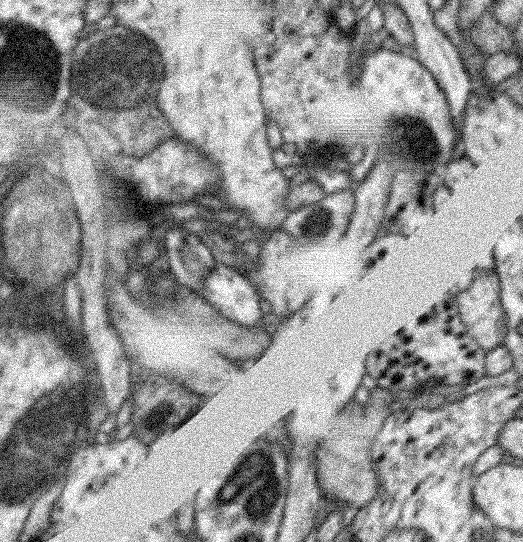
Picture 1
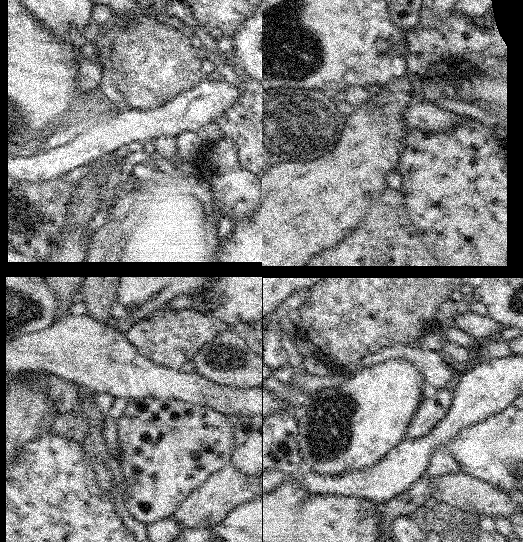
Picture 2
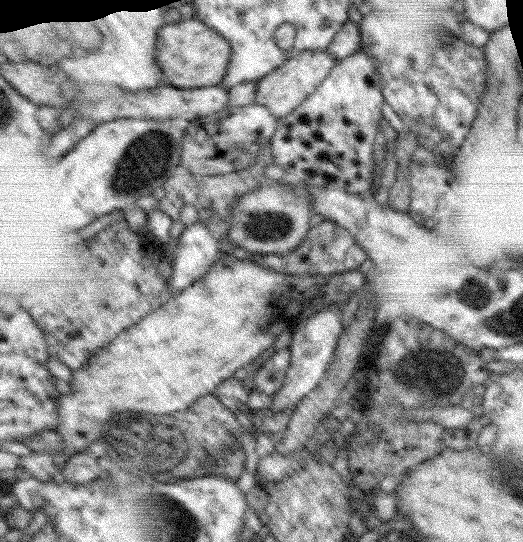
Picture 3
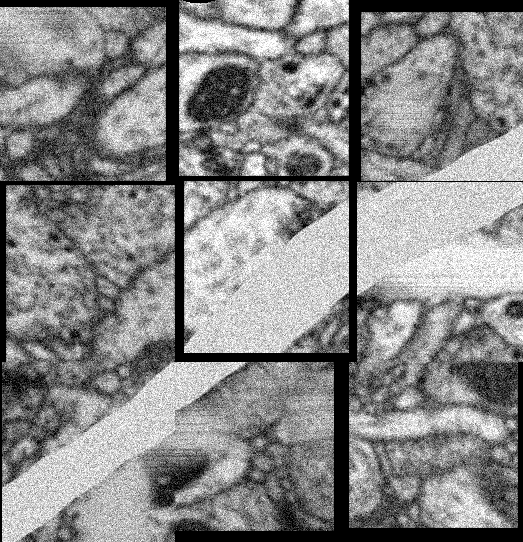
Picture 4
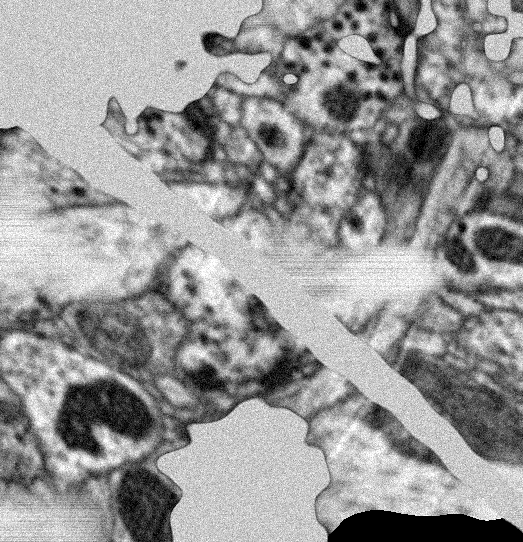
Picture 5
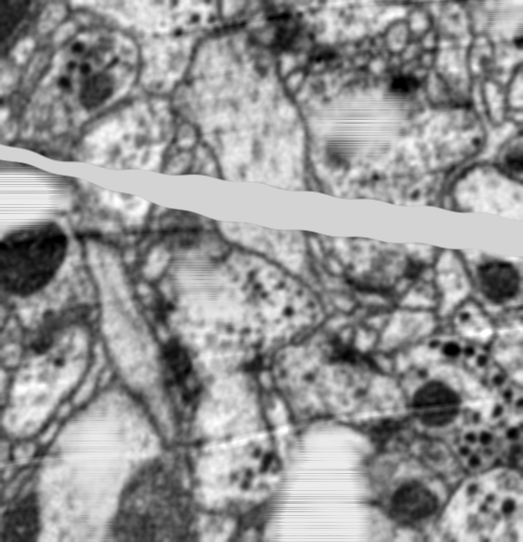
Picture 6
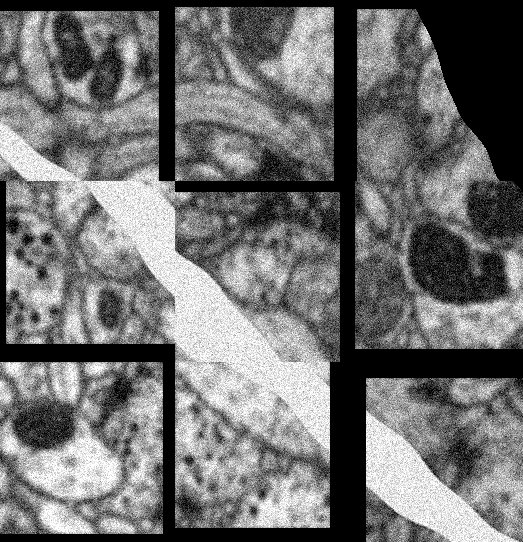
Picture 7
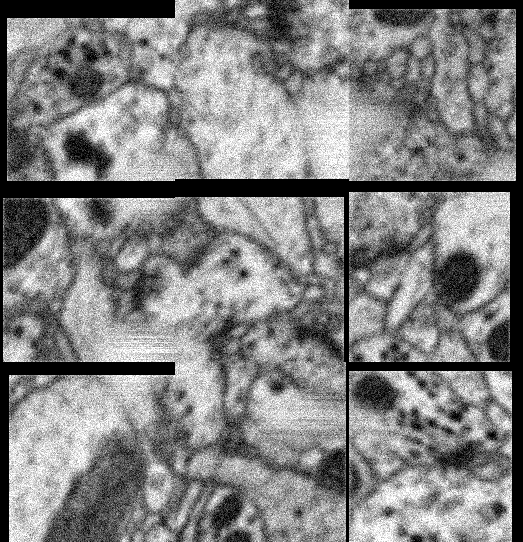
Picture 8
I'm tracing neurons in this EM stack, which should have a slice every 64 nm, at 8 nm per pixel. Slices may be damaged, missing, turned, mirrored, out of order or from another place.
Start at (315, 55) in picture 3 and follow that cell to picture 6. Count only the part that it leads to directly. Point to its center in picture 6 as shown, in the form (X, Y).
(519, 352)

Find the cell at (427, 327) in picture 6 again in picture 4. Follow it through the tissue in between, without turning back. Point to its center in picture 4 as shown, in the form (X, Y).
(301, 161)

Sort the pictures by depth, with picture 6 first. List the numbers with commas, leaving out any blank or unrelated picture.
6, 8, 5, 7, 1, 2, 4, 3

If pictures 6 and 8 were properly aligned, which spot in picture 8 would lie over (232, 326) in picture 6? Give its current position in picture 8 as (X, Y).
(205, 301)

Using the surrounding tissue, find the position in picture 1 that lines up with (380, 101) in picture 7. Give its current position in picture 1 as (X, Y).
(19, 282)

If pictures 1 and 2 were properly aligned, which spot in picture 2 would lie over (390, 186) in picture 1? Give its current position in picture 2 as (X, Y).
(278, 418)

